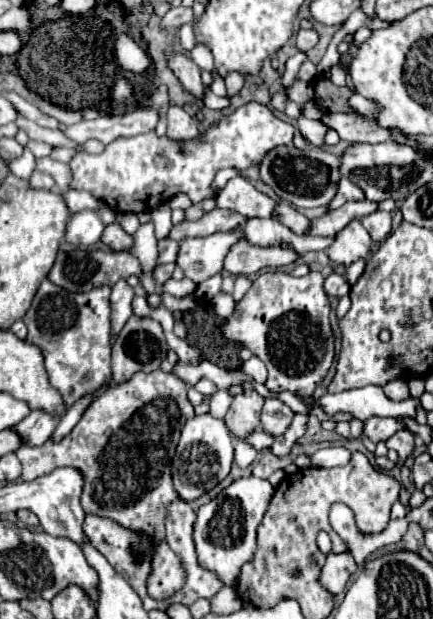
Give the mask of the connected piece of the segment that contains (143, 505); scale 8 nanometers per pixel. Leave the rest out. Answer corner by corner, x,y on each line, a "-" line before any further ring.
161,369
151,373
135,373
129,381
111,385
99,397
95,397
93,403
83,413
81,421
61,441
49,439
41,447
23,445
17,449
17,457
23,465
23,475
21,475
23,481
49,475
57,467
75,467
83,475
81,503
87,515
103,515
107,519
115,519
115,523
119,523
121,527
127,527
129,531
135,533
143,533
155,543
153,545
155,555
151,557
151,575
147,579
147,593
155,601
163,601
175,595
187,579
183,561
165,543
165,519
169,515
169,505
173,501
179,501
179,495
175,495
175,487
171,479
171,459
175,455
181,429
185,421
191,419
193,415
195,415
193,405
187,399
187,385
181,379

